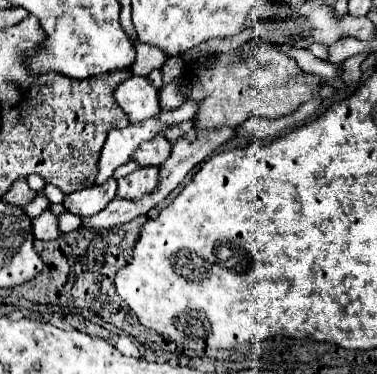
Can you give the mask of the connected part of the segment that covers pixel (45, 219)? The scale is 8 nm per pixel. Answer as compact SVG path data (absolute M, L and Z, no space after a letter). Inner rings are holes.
M46 210L38 218L34 218L32 226L34 226L34 238L36 240L54 240L60 236L58 216L54 216L50 210Z

